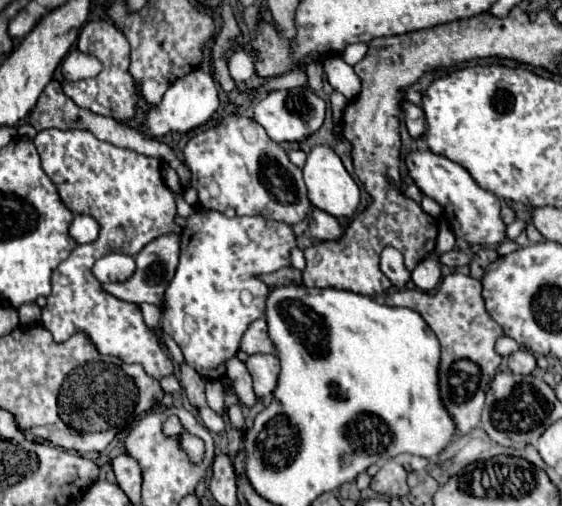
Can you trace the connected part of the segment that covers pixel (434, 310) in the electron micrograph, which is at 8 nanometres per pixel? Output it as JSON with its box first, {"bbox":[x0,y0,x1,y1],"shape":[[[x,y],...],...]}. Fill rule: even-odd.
{"bbox":[385,274,503,436],"shape":[[[449,274],[441,284],[439,292],[423,292],[423,290],[395,290],[385,298],[387,306],[405,306],[423,316],[429,328],[435,332],[441,344],[441,364],[439,364],[439,392],[445,410],[451,414],[457,434],[465,436],[473,428],[477,428],[481,420],[481,410],[485,402],[485,392],[491,386],[491,380],[501,364],[501,356],[495,350],[497,338],[503,336],[501,326],[493,322],[487,314],[481,282],[473,280],[465,274]]]}

